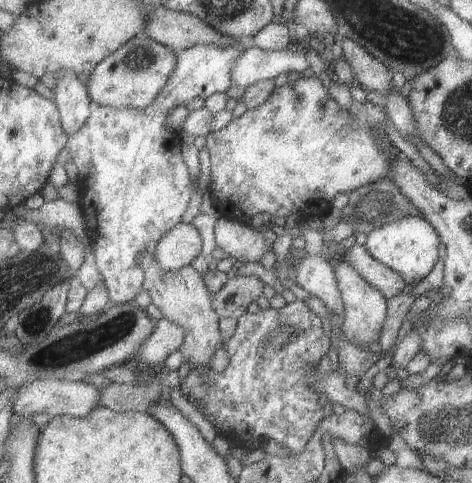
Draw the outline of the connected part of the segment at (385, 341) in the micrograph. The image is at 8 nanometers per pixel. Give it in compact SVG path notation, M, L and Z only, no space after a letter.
M399 293L385 300L385 320L381 325L378 338L380 351L386 352L394 344L397 330L414 299L410 293Z

